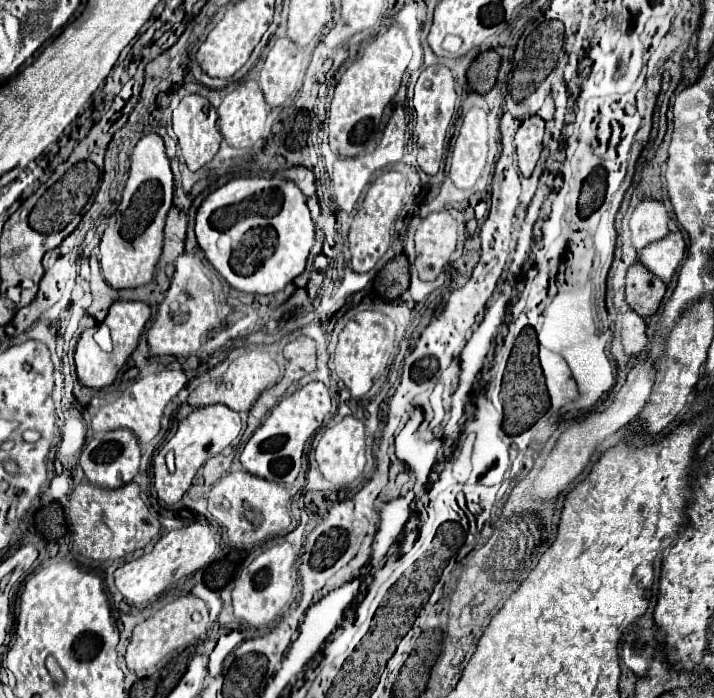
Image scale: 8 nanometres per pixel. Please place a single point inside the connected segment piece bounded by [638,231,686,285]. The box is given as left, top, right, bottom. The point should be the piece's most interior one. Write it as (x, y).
(662, 259)

